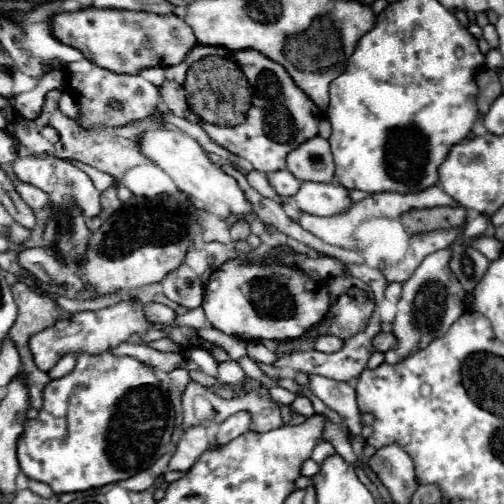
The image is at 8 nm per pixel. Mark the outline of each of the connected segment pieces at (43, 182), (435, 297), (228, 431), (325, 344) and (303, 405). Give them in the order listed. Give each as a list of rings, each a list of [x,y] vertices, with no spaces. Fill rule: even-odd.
[[[21,156],[13,162],[13,170],[15,170],[19,180],[37,186],[43,192],[49,192],[49,194],[57,192],[57,194],[73,198],[79,204],[79,208],[83,208],[87,218],[95,218],[103,212],[101,194],[95,190],[91,178],[85,172],[81,172],[75,164],[71,164],[69,160],[61,160],[61,158],[55,158],[55,156]]]
[[[451,248],[429,254],[413,272],[413,276],[403,284],[403,294],[397,302],[397,316],[393,322],[393,332],[395,336],[399,336],[399,344],[391,352],[385,352],[385,360],[389,364],[403,360],[407,352],[417,352],[419,348],[425,348],[431,340],[443,336],[447,328],[463,314],[465,292],[455,274],[451,272],[449,260]]]
[[[237,412],[233,416],[229,416],[225,422],[219,424],[219,432],[217,432],[217,444],[223,446],[227,442],[231,442],[233,438],[241,436],[243,432],[251,430],[251,414],[249,412]]]
[[[319,336],[319,340],[315,340],[315,350],[321,352],[337,352],[343,348],[343,340],[337,336]]]
[[[297,396],[295,402],[291,404],[291,412],[299,412],[303,416],[311,416],[315,410],[313,410],[313,404],[307,396]]]

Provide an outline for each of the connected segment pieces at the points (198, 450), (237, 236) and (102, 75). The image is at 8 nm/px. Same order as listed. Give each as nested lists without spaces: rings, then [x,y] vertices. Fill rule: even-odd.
[[[191,426],[191,428],[187,428],[183,432],[183,438],[177,444],[177,452],[173,454],[173,458],[169,462],[169,468],[187,472],[207,448],[209,448],[209,442],[207,442],[205,426]]]
[[[245,218],[237,220],[237,222],[231,226],[231,238],[233,238],[233,240],[245,240],[249,234],[251,234],[251,230],[249,230],[249,222],[247,222]]]
[[[89,60],[71,62],[65,68],[69,74],[69,90],[81,106],[79,120],[83,120],[85,128],[93,128],[95,124],[127,124],[131,120],[143,120],[153,114],[155,106],[159,106],[159,88],[143,80],[139,74],[117,74]],[[111,100],[119,100],[123,110],[113,110],[109,106]]]

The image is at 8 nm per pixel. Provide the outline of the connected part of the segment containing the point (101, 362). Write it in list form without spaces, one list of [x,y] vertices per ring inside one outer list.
[[[111,352],[77,356],[77,364],[71,374],[51,380],[43,390],[43,410],[37,420],[25,422],[25,432],[17,444],[17,456],[21,470],[39,482],[45,482],[53,492],[83,492],[89,488],[101,488],[111,482],[121,482],[147,470],[163,452],[171,440],[175,428],[175,410],[153,366],[147,366],[131,356],[113,356]]]

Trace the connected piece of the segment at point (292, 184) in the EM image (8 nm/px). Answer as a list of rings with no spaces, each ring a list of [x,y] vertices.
[[[277,170],[267,174],[267,180],[271,184],[271,188],[279,194],[279,196],[293,196],[299,190],[299,180],[295,180],[295,176],[291,176],[291,172],[287,170]]]

